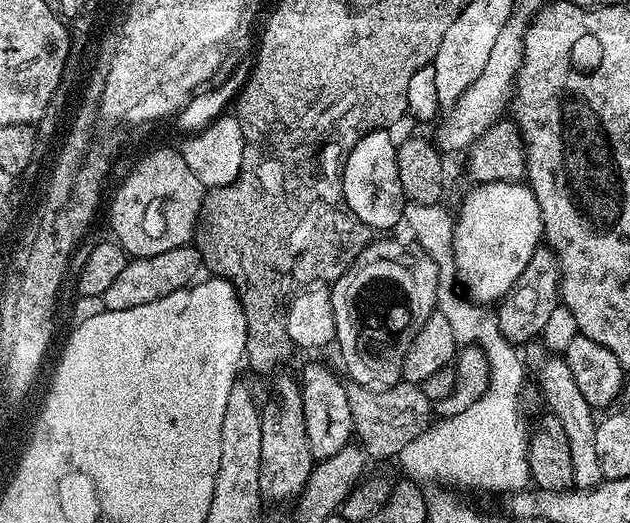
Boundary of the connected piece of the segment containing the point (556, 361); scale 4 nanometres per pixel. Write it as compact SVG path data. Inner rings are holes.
M540 344L525 345L522 354L531 365L532 362L536 365L536 382L540 385L540 394L544 397L545 404L548 405L545 406L547 413L562 420L566 440L570 440L570 464L574 468L572 486L582 490L591 490L593 486L598 486L605 481L602 464L598 464L598 447L594 445L598 421L597 415L592 415L595 414L594 408L586 404L586 396L582 396L582 391L578 389L574 375L570 373L570 368L564 363L563 357L546 352Z

